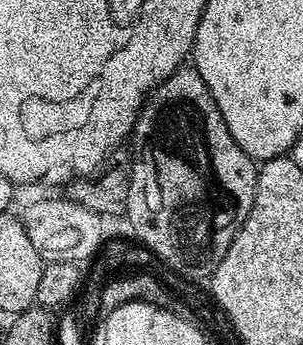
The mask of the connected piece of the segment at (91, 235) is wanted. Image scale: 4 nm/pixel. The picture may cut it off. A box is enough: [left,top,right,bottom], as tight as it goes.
[22,197,106,263]

